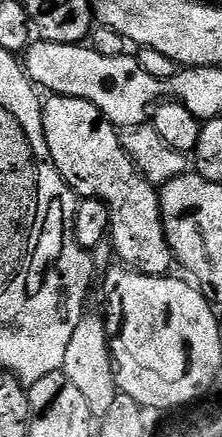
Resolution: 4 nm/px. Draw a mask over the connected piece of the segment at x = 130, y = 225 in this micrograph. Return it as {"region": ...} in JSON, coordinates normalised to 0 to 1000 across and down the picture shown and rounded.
{"region":[[[225,215],[189,233],[194,304],[212,314],[212,341],[230,341],[239,375],[293,407],[315,432],[347,439],[365,455],[459,455],[491,476],[491,524],[523,590],[568,611],[640,620],[653,629],[757,632],[788,611],[779,572],[743,545],[743,515],[725,503],[725,449],[712,430],[671,419],[662,405],[599,373],[595,359],[545,330],[532,293],[509,288],[410,231],[356,222]]]}

